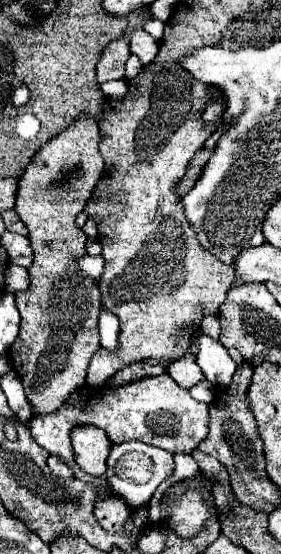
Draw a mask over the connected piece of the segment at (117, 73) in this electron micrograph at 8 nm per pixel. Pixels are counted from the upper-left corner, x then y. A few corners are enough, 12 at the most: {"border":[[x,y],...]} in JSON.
{"border":[[126,37],[104,47],[98,67],[98,83],[124,79],[130,57]]}

